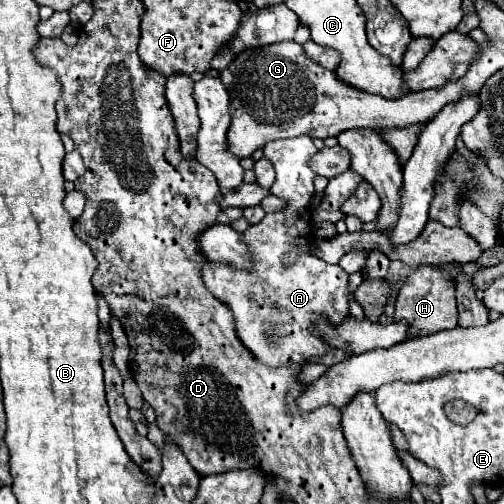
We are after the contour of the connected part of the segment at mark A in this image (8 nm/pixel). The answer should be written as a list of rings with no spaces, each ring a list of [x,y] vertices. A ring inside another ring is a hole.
[[[310,136],[274,140],[264,146],[264,158],[268,158],[276,170],[276,182],[272,184],[270,192],[286,202],[286,210],[266,214],[266,218],[262,218],[262,222],[252,224],[242,234],[242,242],[248,246],[248,260],[252,262],[250,270],[236,268],[228,262],[214,262],[214,260],[206,260],[204,268],[202,268],[202,280],[204,280],[206,288],[210,290],[210,294],[214,294],[214,298],[218,298],[220,302],[226,302],[226,306],[230,306],[230,310],[234,314],[234,324],[238,326],[238,338],[242,338],[242,344],[252,350],[254,358],[266,362],[266,366],[286,366],[286,362],[306,364],[314,358],[326,356],[330,350],[330,344],[324,342],[324,338],[316,330],[318,318],[322,316],[328,324],[342,324],[350,314],[348,274],[340,272],[340,266],[322,262],[320,258],[314,258],[308,252],[308,246],[314,240],[312,210],[308,210],[308,208],[310,208],[310,202],[314,196],[312,180],[316,176],[310,170],[308,160],[316,154],[316,150],[318,148],[314,146],[314,140]],[[296,248],[300,250],[300,256],[294,262],[284,264],[284,256]]]

